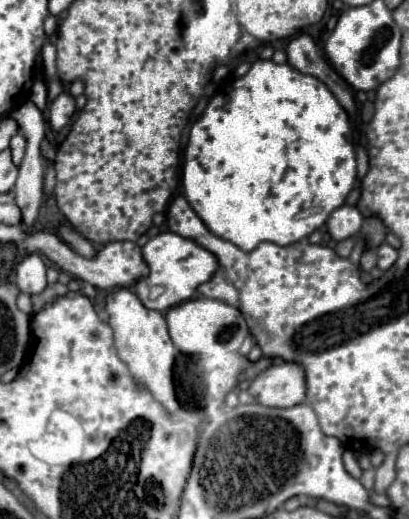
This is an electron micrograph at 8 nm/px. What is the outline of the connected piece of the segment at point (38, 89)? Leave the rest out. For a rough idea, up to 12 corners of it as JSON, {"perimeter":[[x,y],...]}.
{"perimeter":[[35,81],[31,89],[31,101],[40,109],[48,103],[44,81]]}

